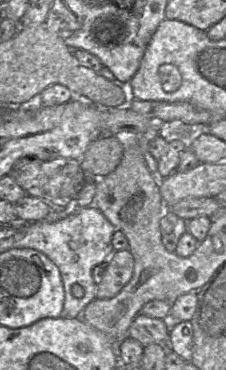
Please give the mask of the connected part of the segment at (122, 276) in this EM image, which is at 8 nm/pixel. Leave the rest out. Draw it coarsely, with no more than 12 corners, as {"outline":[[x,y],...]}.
{"outline":[[129,249],[114,251],[102,277],[99,299],[116,296],[130,281],[134,258]]}

